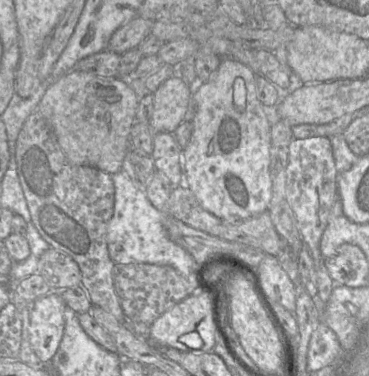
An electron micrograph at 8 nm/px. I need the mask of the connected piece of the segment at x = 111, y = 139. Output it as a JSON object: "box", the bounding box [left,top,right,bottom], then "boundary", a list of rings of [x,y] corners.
{"box":[38,70,139,175],"boundary":[[[71,70],[48,87],[38,110],[52,127],[58,143],[72,165],[90,166],[113,175],[120,171],[130,147],[130,131],[136,122],[139,98],[126,80],[119,77],[101,77],[79,70]]]}

